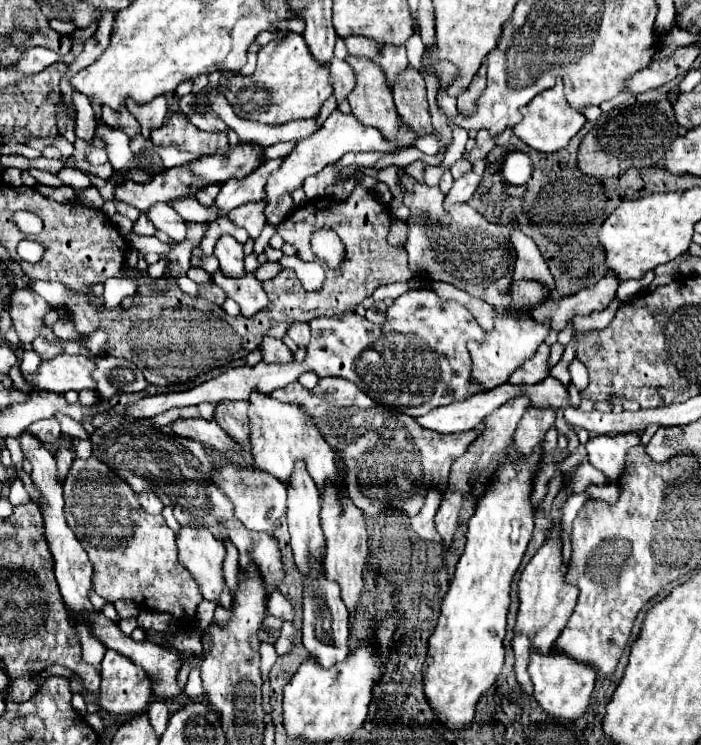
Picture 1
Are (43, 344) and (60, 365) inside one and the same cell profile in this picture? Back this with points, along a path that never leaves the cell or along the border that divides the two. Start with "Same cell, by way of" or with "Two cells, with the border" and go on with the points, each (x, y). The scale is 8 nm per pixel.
Two cells, with the border (42, 361), (48, 361), (48, 359), (53, 359), (55, 358), (55, 356), (60, 356), (61, 354), (84, 354), (87, 356), (91, 356)

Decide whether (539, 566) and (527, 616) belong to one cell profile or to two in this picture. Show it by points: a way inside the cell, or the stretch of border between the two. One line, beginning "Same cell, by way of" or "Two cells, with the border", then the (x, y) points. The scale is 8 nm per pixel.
Same cell, by way of (531, 609)

